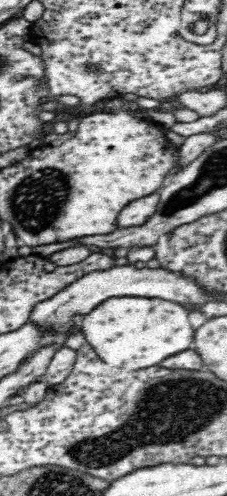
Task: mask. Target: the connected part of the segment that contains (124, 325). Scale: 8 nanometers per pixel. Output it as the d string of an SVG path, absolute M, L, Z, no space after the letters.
M106 298L105 302L90 310L78 326L85 337L85 343L103 361L111 367L133 371L146 369L154 364L161 365L164 358L188 350L194 338L188 310L180 304L160 298Z

